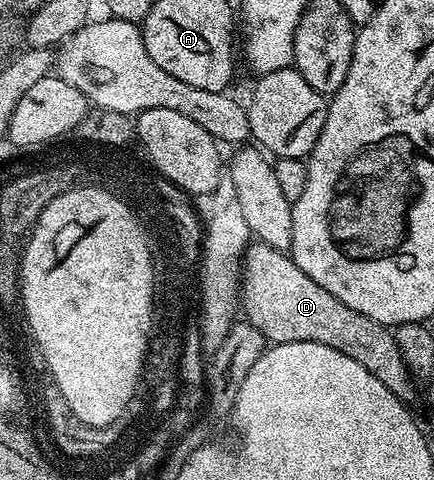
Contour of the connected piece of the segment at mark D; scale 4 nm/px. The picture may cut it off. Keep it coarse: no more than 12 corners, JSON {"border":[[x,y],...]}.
{"border":[[262,241],[242,260],[241,314],[268,343],[357,360],[405,404],[394,333]]}

